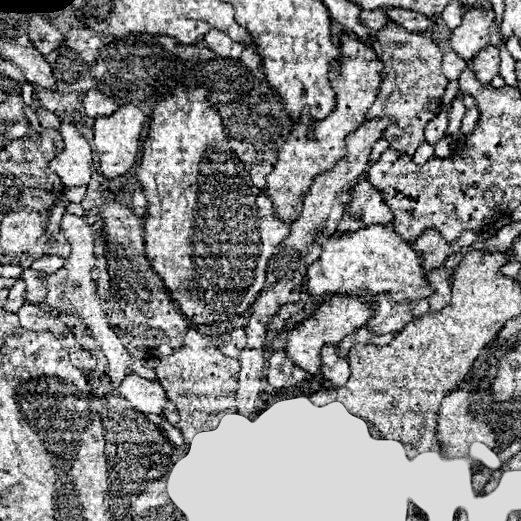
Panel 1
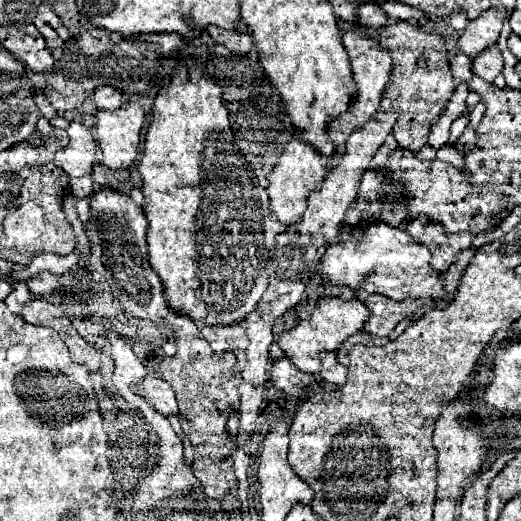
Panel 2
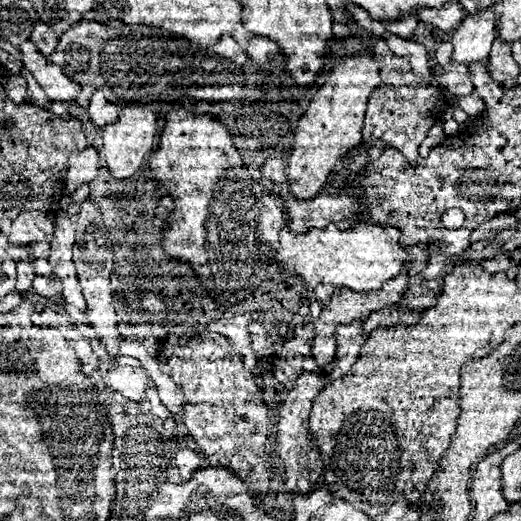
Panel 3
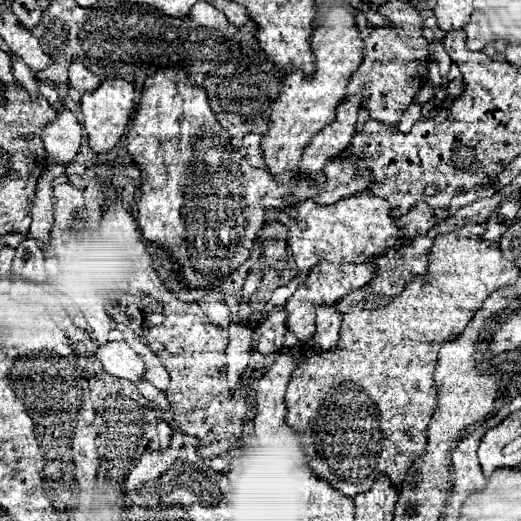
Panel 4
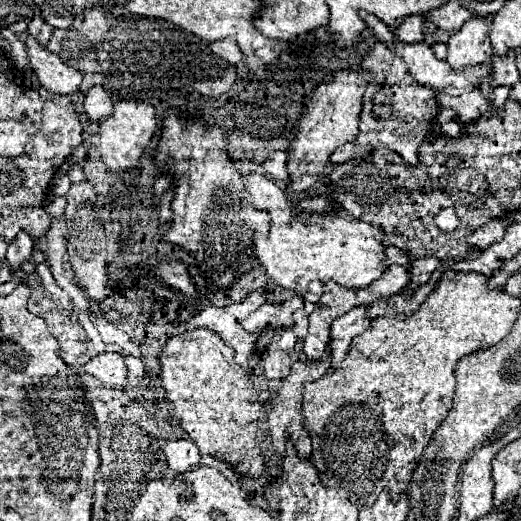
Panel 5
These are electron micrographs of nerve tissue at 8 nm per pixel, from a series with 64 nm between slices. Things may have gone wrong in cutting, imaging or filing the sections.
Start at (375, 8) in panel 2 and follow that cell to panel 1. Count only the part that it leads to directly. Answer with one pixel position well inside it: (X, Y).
(375, 20)

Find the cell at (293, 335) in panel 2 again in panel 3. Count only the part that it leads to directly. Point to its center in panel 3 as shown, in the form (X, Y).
(346, 307)

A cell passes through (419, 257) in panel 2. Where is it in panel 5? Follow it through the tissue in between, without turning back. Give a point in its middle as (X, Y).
(301, 254)

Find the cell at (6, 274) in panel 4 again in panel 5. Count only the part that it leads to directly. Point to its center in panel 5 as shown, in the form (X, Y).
(18, 253)

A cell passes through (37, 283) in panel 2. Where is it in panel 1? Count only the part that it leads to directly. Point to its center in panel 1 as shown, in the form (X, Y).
(72, 288)

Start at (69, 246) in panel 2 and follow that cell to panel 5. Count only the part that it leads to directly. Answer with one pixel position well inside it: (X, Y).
(14, 122)

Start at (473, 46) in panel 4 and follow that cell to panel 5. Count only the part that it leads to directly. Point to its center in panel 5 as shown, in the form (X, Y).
(504, 71)

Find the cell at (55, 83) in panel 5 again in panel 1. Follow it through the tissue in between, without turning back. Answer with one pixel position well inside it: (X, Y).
(27, 58)

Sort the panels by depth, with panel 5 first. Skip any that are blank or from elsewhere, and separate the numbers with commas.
5, 3, 4, 1, 2

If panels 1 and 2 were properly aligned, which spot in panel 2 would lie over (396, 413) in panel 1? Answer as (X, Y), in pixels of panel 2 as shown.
(396, 411)

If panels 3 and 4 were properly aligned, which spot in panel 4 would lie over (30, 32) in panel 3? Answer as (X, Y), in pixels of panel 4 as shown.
(10, 4)

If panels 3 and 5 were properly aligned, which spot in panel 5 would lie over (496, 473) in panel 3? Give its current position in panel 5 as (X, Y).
(483, 477)

